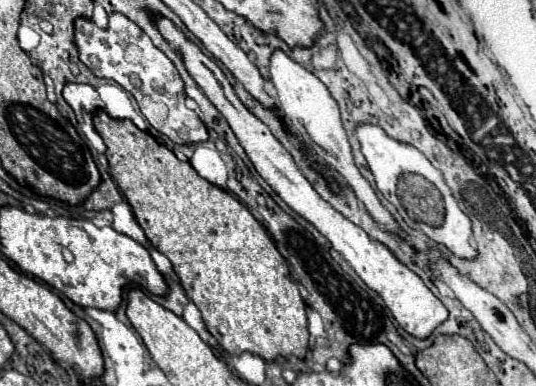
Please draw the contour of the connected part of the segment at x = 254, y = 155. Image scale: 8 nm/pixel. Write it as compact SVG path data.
M155 17L155 19L157 19L157 27L159 27L161 35L173 47L179 47L183 61L185 61L185 67L191 73L191 77L197 81L197 85L203 89L203 93L209 97L209 101L219 109L219 113L227 119L229 127L237 135L239 143L243 145L245 153L249 155L249 159L255 165L255 169L259 171L259 175L273 187L273 191L293 211L297 211L301 217L305 217L309 223L313 223L319 229L319 233L329 239L333 249L353 267L353 271L363 279L363 283L383 297L387 309L393 313L397 323L409 335L413 335L417 339L427 339L433 333L433 329L439 327L449 317L449 311L433 295L433 291L423 283L423 279L417 273L413 273L407 265L403 265L383 243L373 241L359 225L351 223L347 217L343 217L339 211L335 211L325 199L321 199L319 193L313 189L313 185L303 177L303 173L299 171L299 167L295 165L295 161L287 153L287 149L273 137L269 127L265 123L261 123L237 99L233 87L229 85L229 81L223 75L223 71L219 69L219 65L213 59L209 59L207 55L203 55L201 49L195 43L191 43L169 19L165 19L165 17Z

